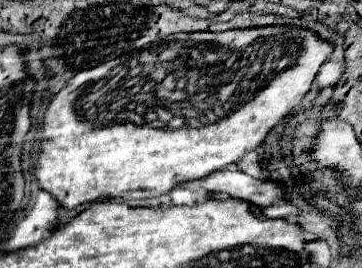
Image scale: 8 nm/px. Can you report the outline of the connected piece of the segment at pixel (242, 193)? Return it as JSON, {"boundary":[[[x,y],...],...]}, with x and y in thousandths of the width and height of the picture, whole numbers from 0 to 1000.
{"boundary":[[[660,634],[583,642],[583,657],[566,657],[561,672],[533,672],[528,687],[494,687],[494,701],[566,709],[572,724],[627,724],[638,739],[677,746],[715,776],[732,776],[732,769],[787,746],[776,687],[704,672]]]}

